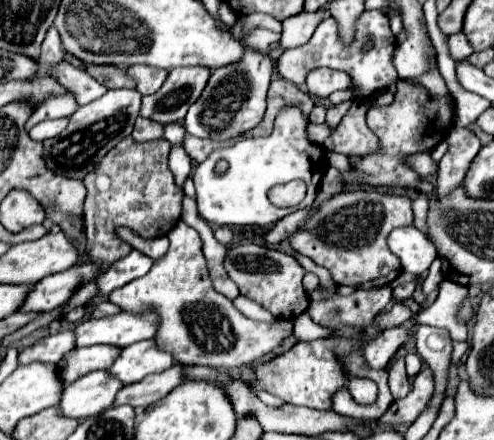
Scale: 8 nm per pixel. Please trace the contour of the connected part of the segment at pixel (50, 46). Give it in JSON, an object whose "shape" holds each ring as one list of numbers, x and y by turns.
{"shape":[[50,27,48,33,46,33,46,39,42,43,38,77,48,77,50,75,50,63,60,63,62,59,64,59,64,51,62,51,60,35,58,35,58,31,54,27]]}

